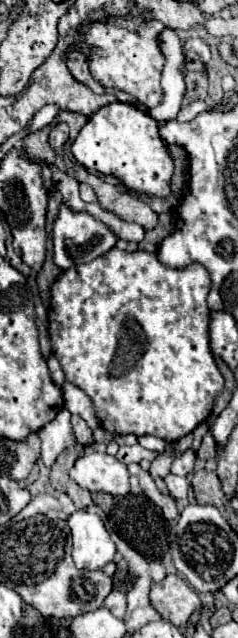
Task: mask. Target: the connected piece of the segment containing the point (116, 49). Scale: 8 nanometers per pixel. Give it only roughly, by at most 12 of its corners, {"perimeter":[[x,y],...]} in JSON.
{"perimeter":[[162,22],[82,28],[90,72],[148,108],[162,102]]}

